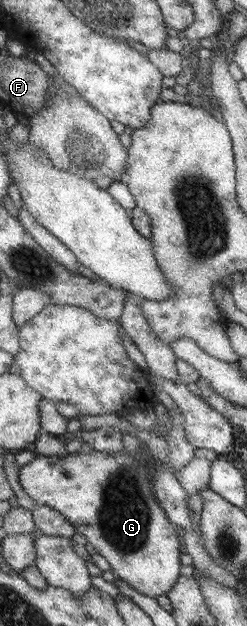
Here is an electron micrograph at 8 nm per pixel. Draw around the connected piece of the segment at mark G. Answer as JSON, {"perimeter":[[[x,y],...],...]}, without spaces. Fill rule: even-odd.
{"perimeter":[[[146,446],[141,454],[131,454],[128,449],[124,449],[123,452],[117,454],[102,454],[98,451],[91,453],[75,453],[70,455],[66,452],[62,456],[37,456],[35,460],[32,460],[28,465],[21,468],[19,473],[19,482],[22,485],[22,489],[26,491],[28,496],[34,499],[37,505],[46,505],[54,507],[54,509],[60,511],[70,523],[74,526],[74,529],[78,530],[80,535],[86,537],[88,543],[90,543],[97,552],[102,554],[104,558],[109,562],[111,570],[115,573],[117,578],[125,580],[132,588],[136,589],[139,593],[142,593],[148,597],[159,599],[160,596],[166,597],[170,589],[174,584],[178,582],[178,576],[180,576],[180,540],[178,540],[178,534],[176,534],[176,528],[174,528],[174,522],[170,521],[166,510],[162,509],[160,503],[156,501],[154,493],[152,493],[151,482],[151,466],[149,462],[145,462],[145,458],[150,457],[151,454]]]}

